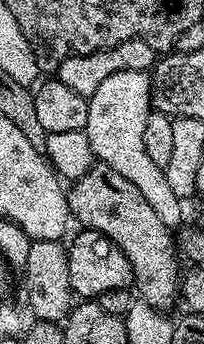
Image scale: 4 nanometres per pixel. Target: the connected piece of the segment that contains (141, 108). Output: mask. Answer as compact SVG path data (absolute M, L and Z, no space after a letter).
M147 71L116 72L115 75L108 76L89 99L85 131L92 144L95 159L119 172L126 180L131 180L144 196L144 200L148 200L148 204L155 209L160 220L172 230L183 223L184 204L169 187L165 169L154 163L144 145L144 128L147 127L147 118L152 113L152 93L152 78Z

